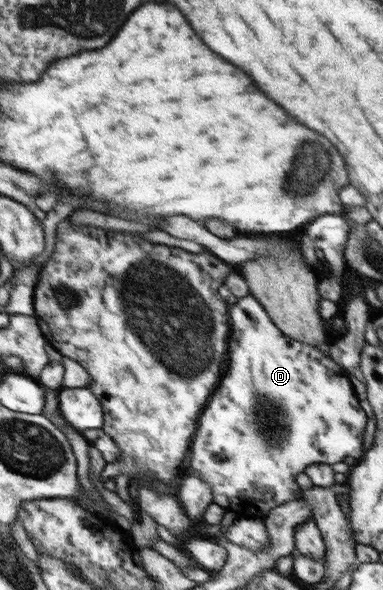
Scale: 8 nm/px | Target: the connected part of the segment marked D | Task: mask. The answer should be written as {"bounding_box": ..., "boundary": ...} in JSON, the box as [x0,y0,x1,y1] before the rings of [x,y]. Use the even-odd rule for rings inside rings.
{"bounding_box":[191,294,366,519],"boundary":[[[250,294],[239,298],[231,308],[232,317],[232,354],[230,354],[230,370],[228,374],[222,378],[216,394],[212,396],[212,402],[208,404],[208,410],[204,410],[202,418],[200,418],[200,426],[196,432],[196,442],[192,444],[192,464],[191,468],[200,475],[200,479],[204,481],[214,493],[214,502],[222,506],[228,511],[234,512],[239,518],[258,518],[263,519],[271,513],[273,508],[303,498],[303,492],[296,482],[298,474],[306,474],[306,469],[311,464],[324,462],[326,464],[338,464],[344,462],[344,458],[352,456],[358,461],[364,456],[362,448],[364,448],[364,432],[366,432],[366,412],[360,407],[360,399],[356,396],[356,390],[348,377],[349,372],[340,366],[331,356],[329,357],[322,349],[296,341],[288,337],[276,323],[271,319],[265,306]]]}

